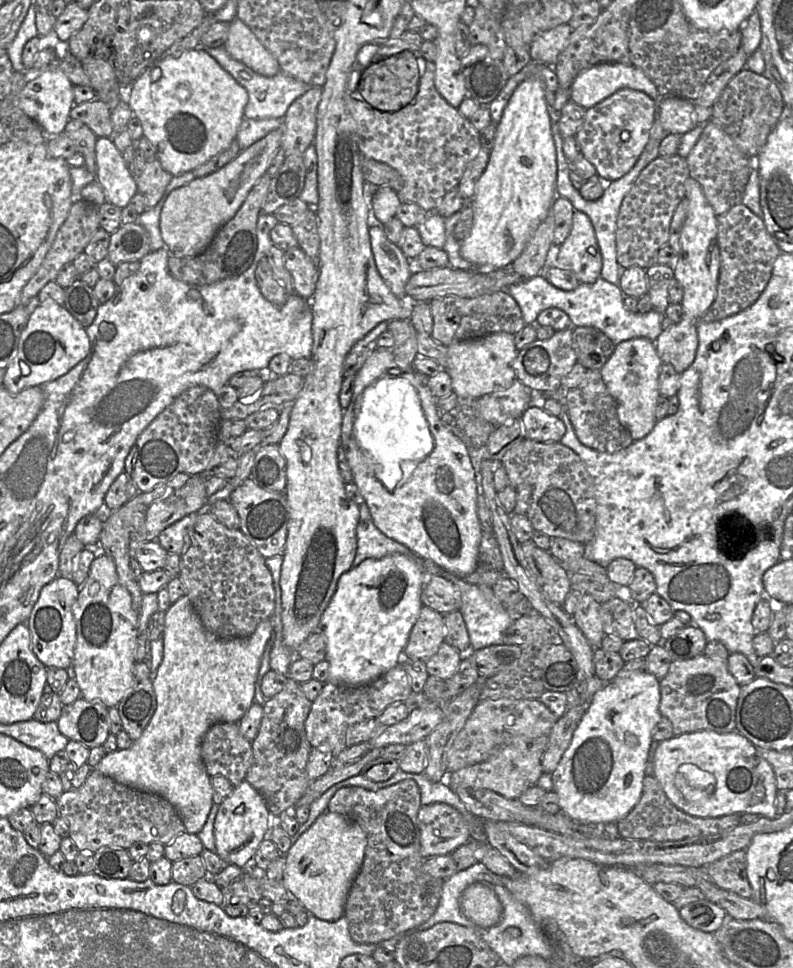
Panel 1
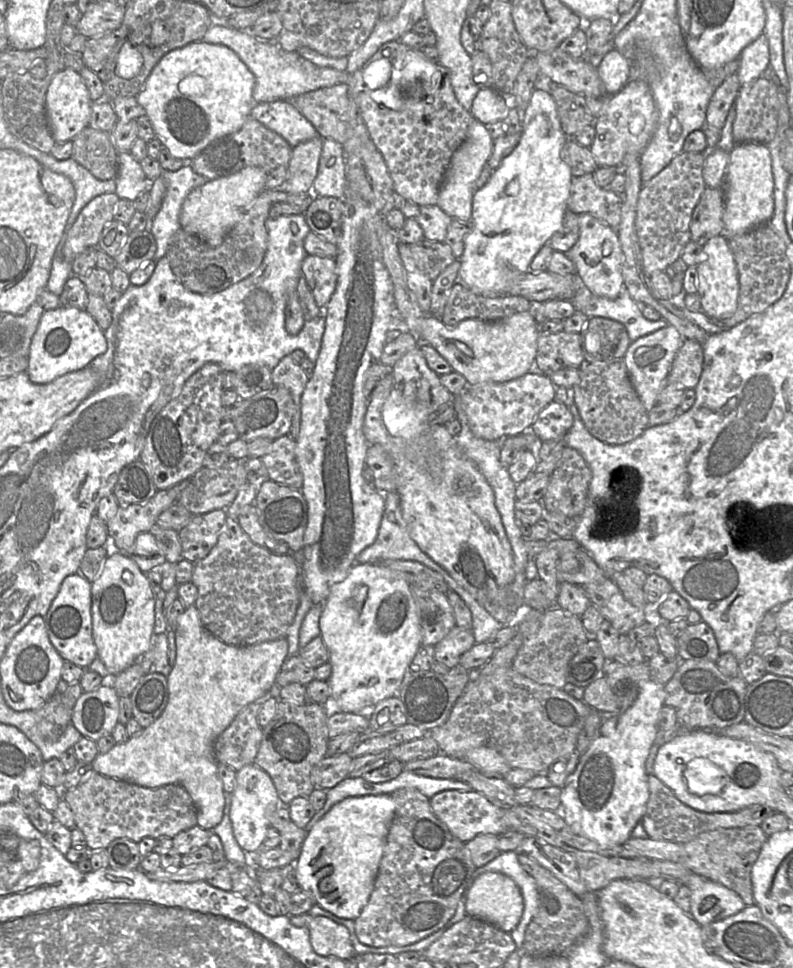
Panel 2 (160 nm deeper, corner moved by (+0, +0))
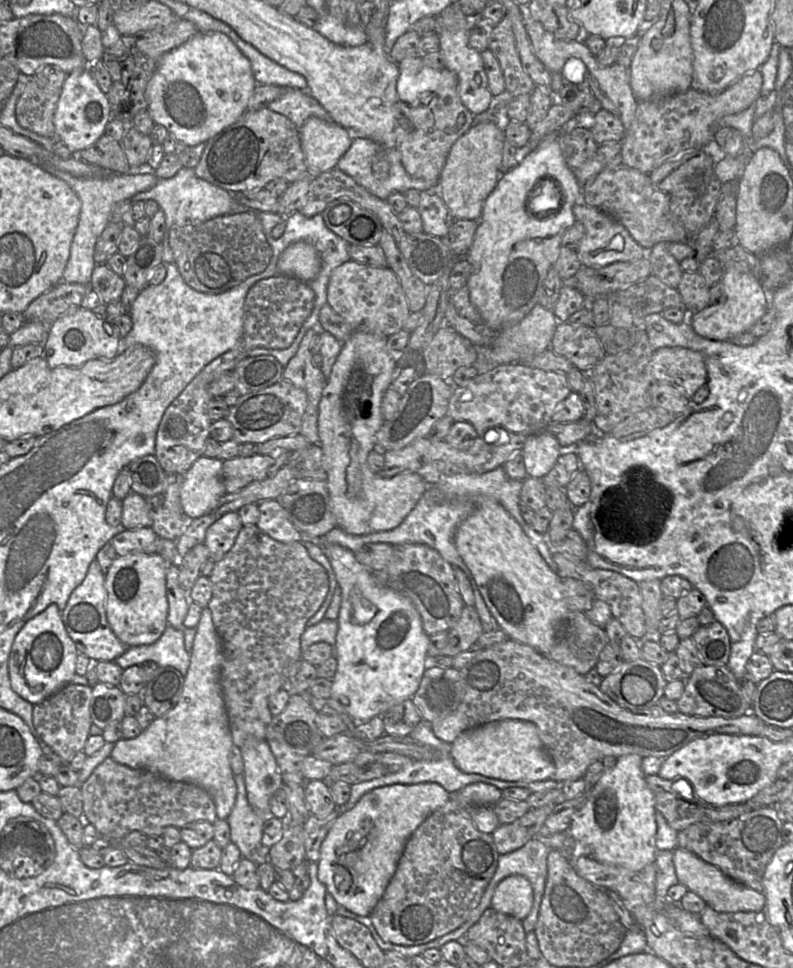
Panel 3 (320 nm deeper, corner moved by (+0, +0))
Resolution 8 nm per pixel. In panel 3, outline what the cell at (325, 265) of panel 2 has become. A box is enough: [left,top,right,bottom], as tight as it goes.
[327,260,411,338]

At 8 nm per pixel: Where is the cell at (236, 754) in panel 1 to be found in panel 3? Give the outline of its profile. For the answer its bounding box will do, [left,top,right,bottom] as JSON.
[207,526,329,747]

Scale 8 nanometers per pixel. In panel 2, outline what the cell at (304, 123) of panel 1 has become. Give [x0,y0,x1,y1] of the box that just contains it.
[285,137,322,194]

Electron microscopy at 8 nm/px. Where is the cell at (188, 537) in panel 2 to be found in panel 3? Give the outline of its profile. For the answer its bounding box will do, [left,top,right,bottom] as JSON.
[204,512,243,560]

